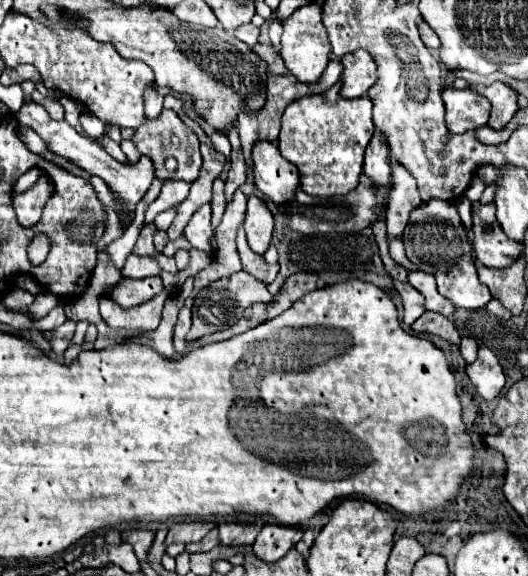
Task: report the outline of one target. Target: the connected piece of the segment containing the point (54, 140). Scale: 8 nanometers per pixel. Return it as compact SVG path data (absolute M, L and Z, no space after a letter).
M24 102L22 108L18 110L16 118L18 118L20 124L30 126L30 128L46 142L46 146L48 146L50 152L68 158L70 162L74 162L76 166L80 166L82 170L86 170L86 172L92 174L92 176L100 176L100 178L106 182L106 186L110 188L112 196L114 196L114 198L120 202L120 206L122 206L122 214L124 214L124 216L120 216L120 228L126 230L126 228L130 226L130 222L132 222L132 218L134 218L136 204L140 202L140 198L146 194L148 186L150 186L152 180L154 180L154 166L152 166L150 158L142 156L142 158L140 158L136 164L132 164L132 166L120 164L120 162L112 160L112 158L106 154L106 150L100 146L100 142L94 142L94 140L90 140L90 138L80 136L80 134L78 134L68 122L64 122L64 120L62 120L62 122L52 120L52 118L46 114L46 110L44 110L40 104L36 104L36 102Z

